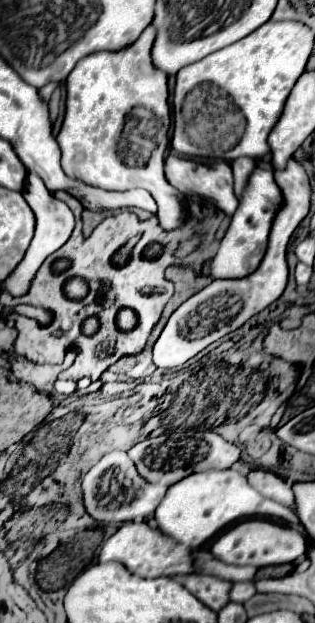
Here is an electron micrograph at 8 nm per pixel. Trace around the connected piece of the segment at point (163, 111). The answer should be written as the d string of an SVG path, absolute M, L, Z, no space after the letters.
M150 25L128 49L92 53L76 63L66 79L66 115L58 133L58 143L62 149L62 169L66 171L66 175L78 177L88 185L96 185L106 191L144 187L152 193L157 203L156 215L160 226L166 231L172 231L184 221L184 195L180 191L174 191L174 187L166 183L162 159L152 157L148 161L148 167L126 167L116 151L124 119L134 107L148 107L148 111L154 111L154 115L158 115L166 123L164 127L168 127L170 123L168 75L156 69L148 57L154 39L156 29Z

